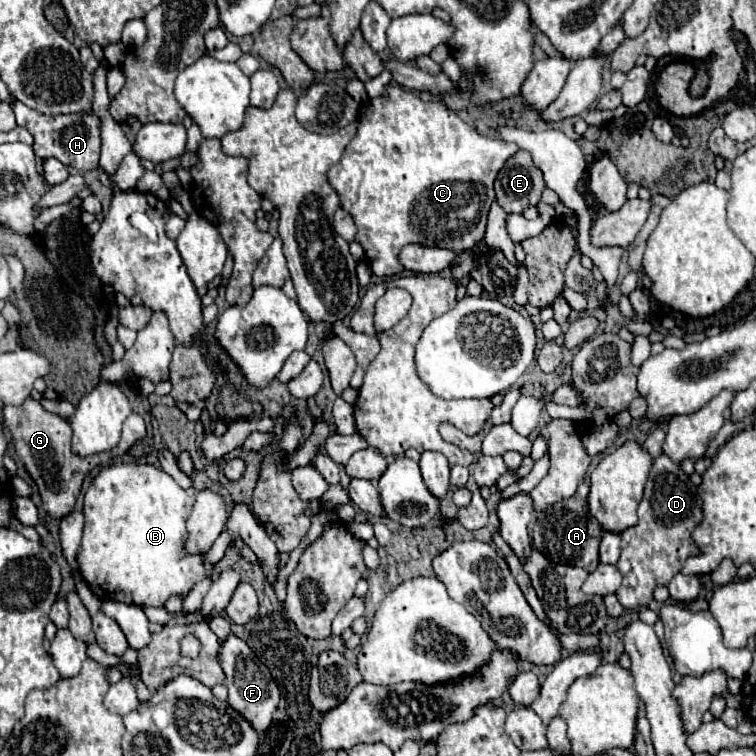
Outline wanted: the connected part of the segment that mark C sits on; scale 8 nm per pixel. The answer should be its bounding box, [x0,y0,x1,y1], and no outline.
[329,85,519,277]

